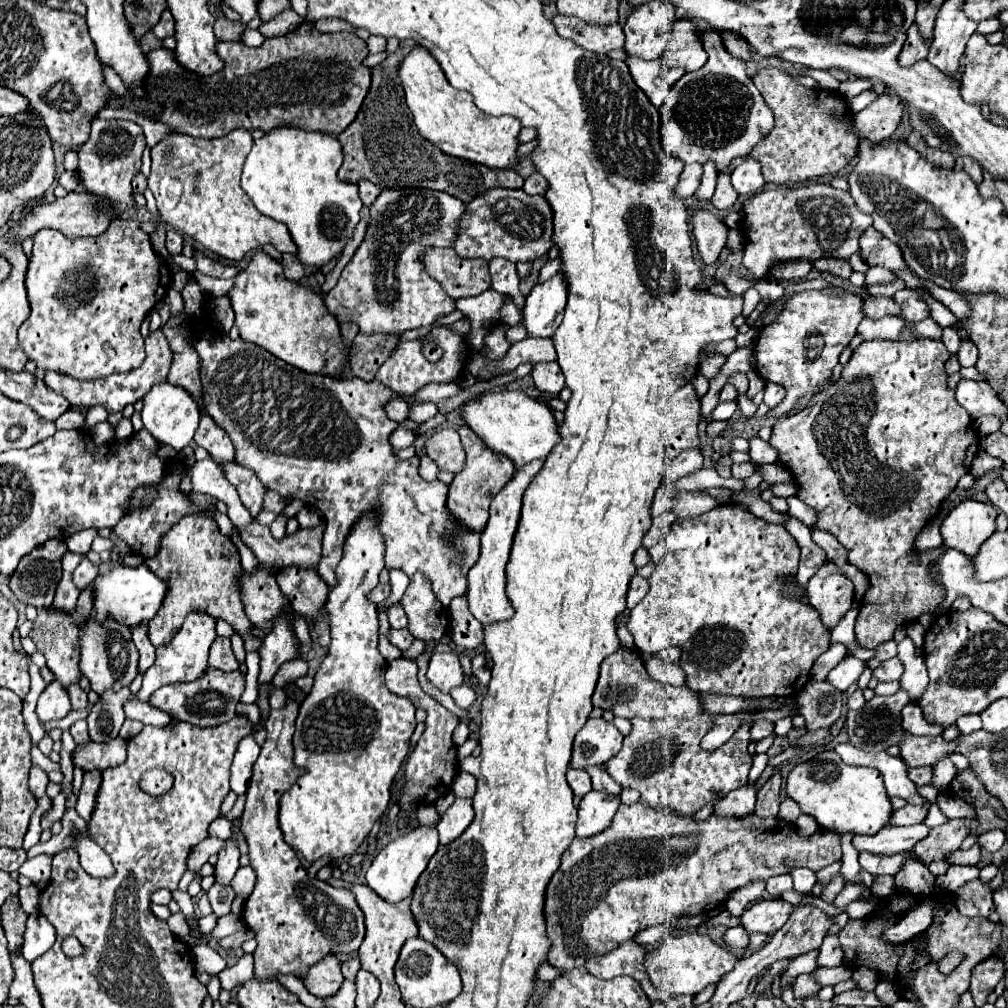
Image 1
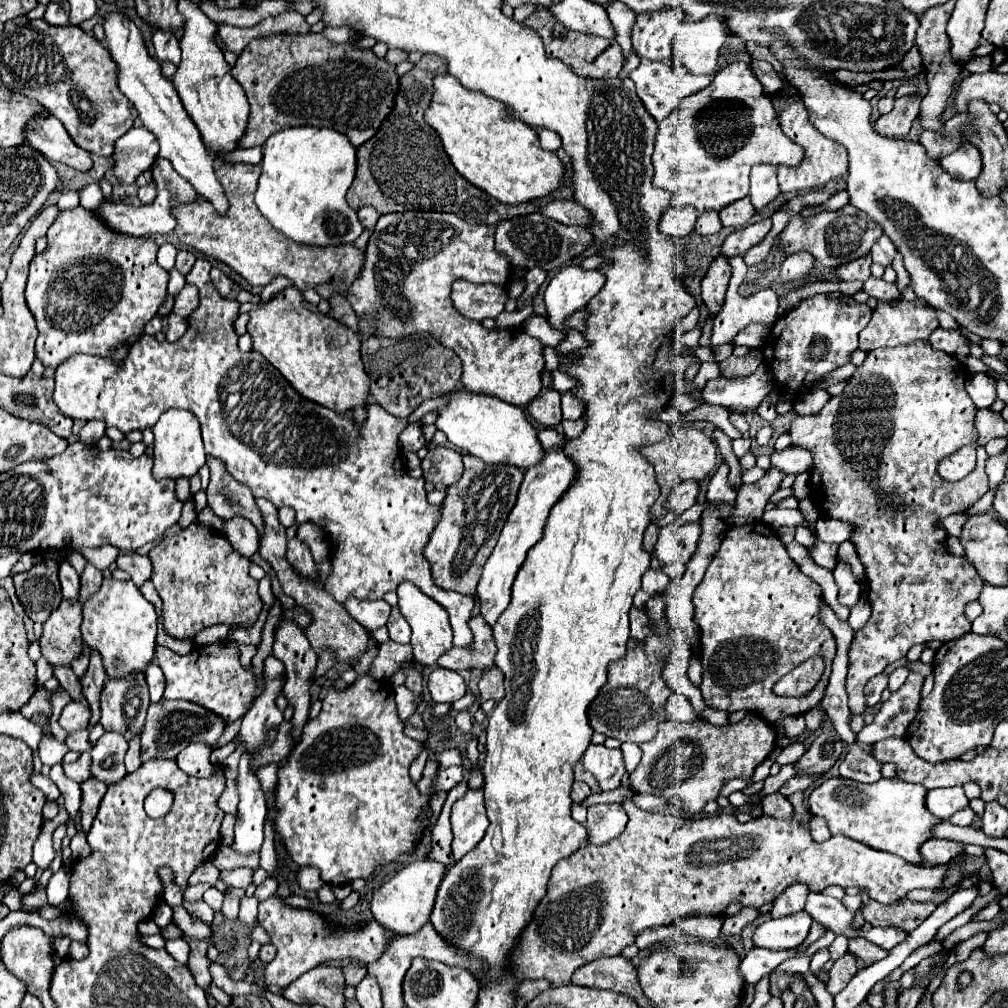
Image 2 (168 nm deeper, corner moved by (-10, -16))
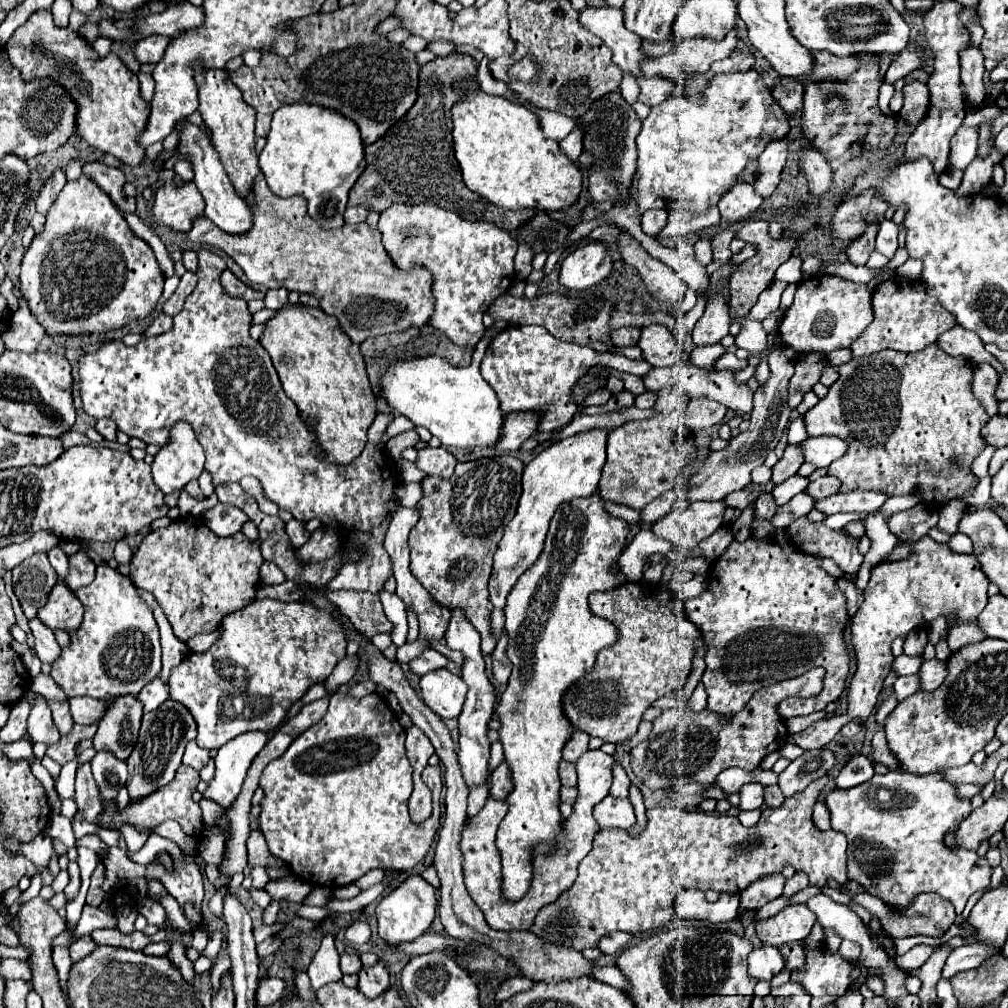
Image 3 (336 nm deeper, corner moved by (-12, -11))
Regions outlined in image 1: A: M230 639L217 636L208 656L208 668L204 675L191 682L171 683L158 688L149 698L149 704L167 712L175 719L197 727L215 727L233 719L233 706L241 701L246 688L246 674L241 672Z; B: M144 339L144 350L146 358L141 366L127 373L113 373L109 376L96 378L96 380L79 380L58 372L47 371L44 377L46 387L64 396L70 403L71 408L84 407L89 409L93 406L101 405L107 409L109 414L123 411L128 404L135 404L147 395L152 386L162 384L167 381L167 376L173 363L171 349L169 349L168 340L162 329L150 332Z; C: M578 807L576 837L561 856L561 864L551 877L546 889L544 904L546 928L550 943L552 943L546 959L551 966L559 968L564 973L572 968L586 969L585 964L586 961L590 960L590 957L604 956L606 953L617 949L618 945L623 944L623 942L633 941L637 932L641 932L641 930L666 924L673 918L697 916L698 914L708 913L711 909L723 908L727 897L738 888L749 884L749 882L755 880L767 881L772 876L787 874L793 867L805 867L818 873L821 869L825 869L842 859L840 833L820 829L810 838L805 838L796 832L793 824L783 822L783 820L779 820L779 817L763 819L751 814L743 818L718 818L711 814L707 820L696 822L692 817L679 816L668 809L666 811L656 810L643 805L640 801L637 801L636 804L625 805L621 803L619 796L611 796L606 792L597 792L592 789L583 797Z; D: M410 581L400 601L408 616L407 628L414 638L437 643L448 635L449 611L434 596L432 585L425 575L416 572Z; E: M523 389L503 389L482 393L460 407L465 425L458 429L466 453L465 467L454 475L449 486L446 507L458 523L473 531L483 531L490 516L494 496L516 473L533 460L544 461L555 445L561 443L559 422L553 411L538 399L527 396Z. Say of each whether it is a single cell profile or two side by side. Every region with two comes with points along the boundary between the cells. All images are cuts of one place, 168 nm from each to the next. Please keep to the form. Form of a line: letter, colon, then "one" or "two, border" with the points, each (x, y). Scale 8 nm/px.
A: two, border (208, 667), (215, 667), (223, 671), (238, 669)
B: one
C: two, border (622, 803), (618, 807), (611, 823), (604, 830), (596, 835), (576, 837)
D: one
E: two, border (465, 425), (470, 427), (494, 451), (504, 453), (512, 461), (515, 469)

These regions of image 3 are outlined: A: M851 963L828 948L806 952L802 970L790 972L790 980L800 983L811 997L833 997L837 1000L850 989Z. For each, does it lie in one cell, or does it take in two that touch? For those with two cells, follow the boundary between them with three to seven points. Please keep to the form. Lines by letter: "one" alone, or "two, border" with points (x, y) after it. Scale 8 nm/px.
A: one

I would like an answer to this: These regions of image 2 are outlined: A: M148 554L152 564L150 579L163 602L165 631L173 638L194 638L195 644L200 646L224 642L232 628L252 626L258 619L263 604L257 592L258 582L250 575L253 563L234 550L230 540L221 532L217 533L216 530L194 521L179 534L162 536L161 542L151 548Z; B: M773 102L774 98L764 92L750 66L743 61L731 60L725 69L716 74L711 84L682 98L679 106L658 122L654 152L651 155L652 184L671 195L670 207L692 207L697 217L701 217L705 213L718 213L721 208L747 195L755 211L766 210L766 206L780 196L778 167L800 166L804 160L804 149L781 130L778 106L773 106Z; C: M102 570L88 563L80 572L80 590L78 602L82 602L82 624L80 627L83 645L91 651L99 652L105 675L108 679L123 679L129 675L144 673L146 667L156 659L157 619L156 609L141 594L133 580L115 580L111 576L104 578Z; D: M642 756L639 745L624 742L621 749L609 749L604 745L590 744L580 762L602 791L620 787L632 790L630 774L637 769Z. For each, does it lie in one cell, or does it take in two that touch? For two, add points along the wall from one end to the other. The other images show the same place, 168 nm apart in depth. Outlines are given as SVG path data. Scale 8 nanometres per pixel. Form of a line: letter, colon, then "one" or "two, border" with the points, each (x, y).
A: two, border (232, 627), (228, 623), (214, 623), (203, 628), (194, 637)
B: two, border (777, 167), (772, 164), (762, 163), (757, 163), (753, 166), (749, 171), (748, 194)
C: two, border (103, 576), (98, 589), (82, 603)
D: two, border (621, 749), (620, 752), (625, 770), (620, 779), (620, 784)

